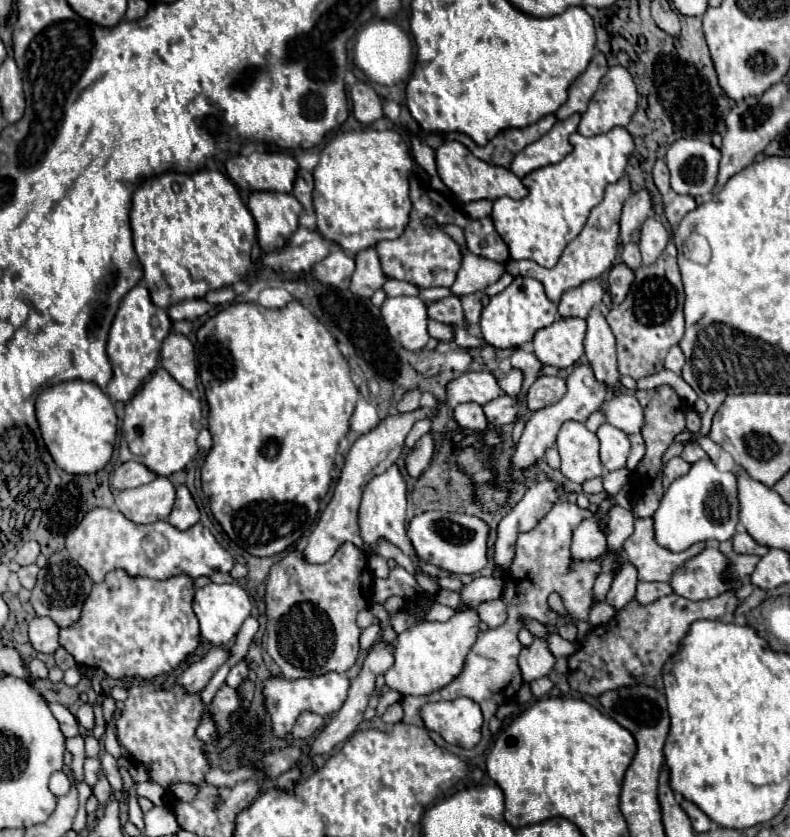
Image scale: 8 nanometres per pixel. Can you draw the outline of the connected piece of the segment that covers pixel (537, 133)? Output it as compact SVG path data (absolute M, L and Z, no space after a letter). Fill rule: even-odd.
M547 115L547 117L539 119L539 123L533 123L531 127L501 131L501 133L499 133L495 139L491 139L485 147L479 147L477 143L473 143L473 141L471 141L467 135L463 135L463 133L453 133L451 139L461 141L463 145L469 147L469 151L471 151L475 157L479 157L479 159L483 159L483 161L487 161L487 163L491 163L491 165L509 167L511 161L513 161L513 157L515 157L515 153L523 151L523 147L535 143L535 139L539 139L541 135L545 135L545 133L553 127L555 121L557 121L555 115Z

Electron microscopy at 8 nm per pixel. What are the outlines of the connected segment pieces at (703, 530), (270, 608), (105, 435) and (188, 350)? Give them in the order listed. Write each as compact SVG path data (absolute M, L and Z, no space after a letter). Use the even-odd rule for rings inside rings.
M699 459L691 469L675 479L661 499L655 519L655 539L671 551L685 551L699 541L727 541L735 535L739 523L737 479L731 473L721 473L711 459Z
M343 543L339 551L323 565L313 565L303 559L301 549L289 551L281 561L277 561L267 577L265 605L267 605L267 651L281 667L285 679L299 677L317 677L329 671L345 673L357 661L359 653L359 635L357 613L367 609L371 603L371 583L373 573L369 569L369 557L363 555L353 543Z
M75 379L47 387L37 395L35 409L41 437L59 469L73 475L89 475L109 463L117 437L117 415L109 397L95 383Z
M169 333L161 345L163 369L181 385L193 391L197 387L197 367L193 345L185 335Z

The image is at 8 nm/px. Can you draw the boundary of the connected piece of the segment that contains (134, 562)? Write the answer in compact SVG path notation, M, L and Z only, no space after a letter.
M115 509L89 511L77 529L67 537L67 551L95 583L103 581L105 573L119 567L133 577L141 575L151 579L167 579L185 573L197 579L201 575L213 575L215 571L229 573L235 565L235 559L201 523L187 531L179 531L167 521L157 521L155 525L135 525Z

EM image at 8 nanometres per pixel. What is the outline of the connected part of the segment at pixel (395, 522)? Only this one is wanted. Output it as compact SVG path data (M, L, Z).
M395 463L391 465L383 475L375 475L375 479L371 479L367 483L367 487L363 489L363 501L361 501L361 509L359 509L359 527L361 527L361 537L367 545L373 545L379 537L389 539L391 543L395 543L401 551L405 551L423 571L431 573L431 575L439 575L439 577L447 577L447 571L441 571L435 565L427 565L417 561L417 557L413 555L413 547L405 535L405 505L407 505L407 483L405 483L405 475L403 469Z

